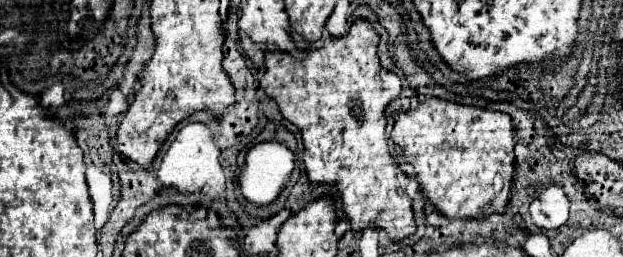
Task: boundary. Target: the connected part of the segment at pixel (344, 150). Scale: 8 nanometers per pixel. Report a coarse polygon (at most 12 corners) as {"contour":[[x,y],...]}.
{"contour":[[356,19],[260,87],[298,125],[310,181],[338,183],[354,231],[416,231],[390,155],[402,79]]}

